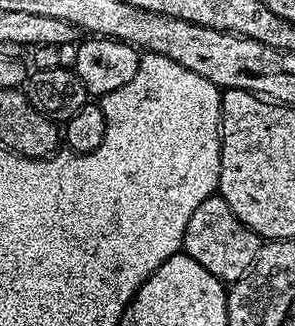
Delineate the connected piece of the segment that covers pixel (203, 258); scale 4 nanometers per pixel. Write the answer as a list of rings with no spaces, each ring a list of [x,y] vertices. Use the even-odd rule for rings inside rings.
[[[218,193],[210,195],[193,209],[193,217],[189,217],[189,225],[183,230],[182,250],[224,283],[242,279],[250,271],[260,246],[261,236],[252,227],[244,225]]]

